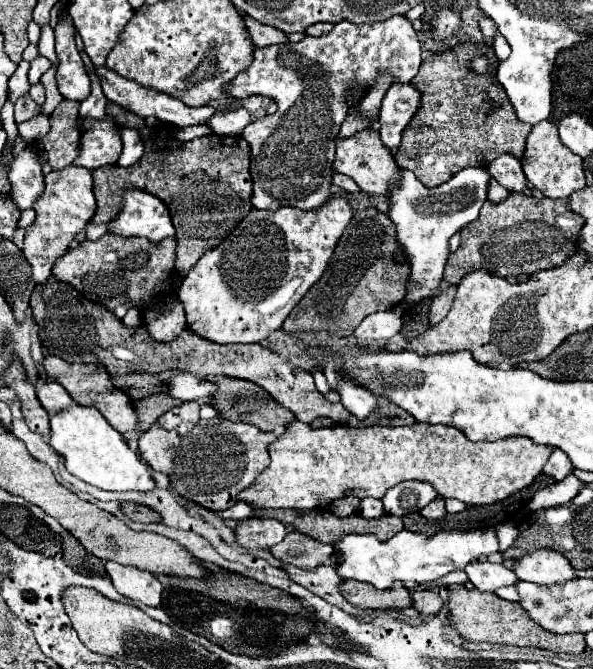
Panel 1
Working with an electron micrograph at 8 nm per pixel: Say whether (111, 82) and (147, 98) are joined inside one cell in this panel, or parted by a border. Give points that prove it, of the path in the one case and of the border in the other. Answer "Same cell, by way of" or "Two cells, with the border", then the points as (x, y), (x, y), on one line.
Same cell, by way of (133, 88)

